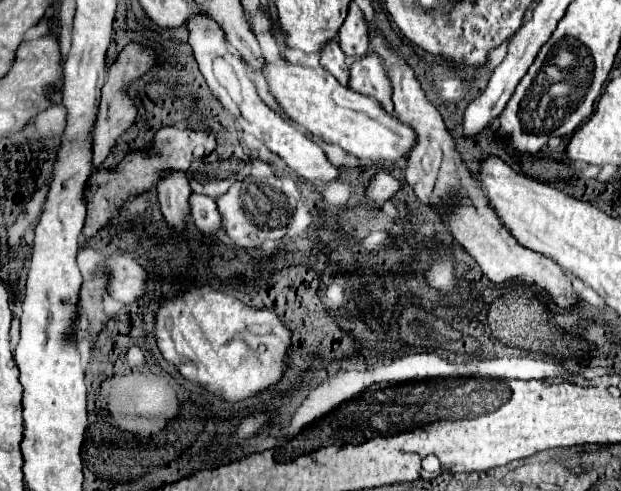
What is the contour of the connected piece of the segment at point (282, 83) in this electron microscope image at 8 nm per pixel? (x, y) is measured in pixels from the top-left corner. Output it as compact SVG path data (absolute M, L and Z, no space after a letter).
M289 62L283 66L265 64L263 76L275 100L297 124L311 130L321 140L316 142L321 148L325 144L337 144L363 162L403 164L417 144L415 130L409 124L385 112L377 100L339 84L325 68L303 68Z

